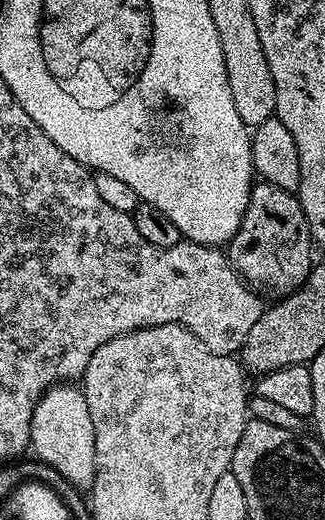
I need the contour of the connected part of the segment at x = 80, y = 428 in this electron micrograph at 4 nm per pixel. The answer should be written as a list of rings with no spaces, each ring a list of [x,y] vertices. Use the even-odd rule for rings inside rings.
[[[59,385],[44,392],[32,413],[30,447],[39,460],[56,469],[78,490],[89,492],[96,477],[96,437],[81,386]]]

